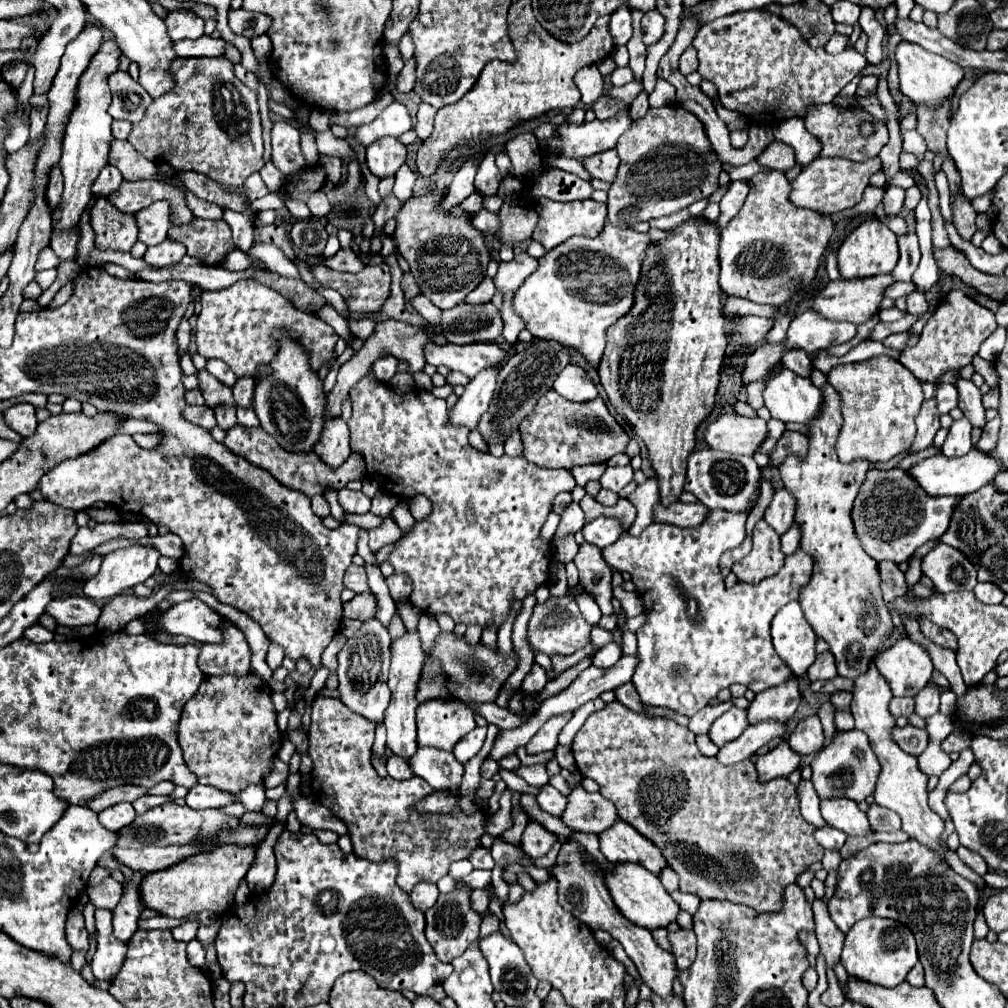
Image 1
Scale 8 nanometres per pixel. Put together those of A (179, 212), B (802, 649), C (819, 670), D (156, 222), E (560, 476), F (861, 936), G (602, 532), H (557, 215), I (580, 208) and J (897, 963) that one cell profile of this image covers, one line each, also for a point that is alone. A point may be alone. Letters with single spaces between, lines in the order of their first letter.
A
B
C
D
E
F J
G
H I

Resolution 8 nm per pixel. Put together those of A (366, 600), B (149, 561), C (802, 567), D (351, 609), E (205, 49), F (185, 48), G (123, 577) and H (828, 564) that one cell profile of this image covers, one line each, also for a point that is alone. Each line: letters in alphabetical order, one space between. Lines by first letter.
A D
B G
C
E F
H

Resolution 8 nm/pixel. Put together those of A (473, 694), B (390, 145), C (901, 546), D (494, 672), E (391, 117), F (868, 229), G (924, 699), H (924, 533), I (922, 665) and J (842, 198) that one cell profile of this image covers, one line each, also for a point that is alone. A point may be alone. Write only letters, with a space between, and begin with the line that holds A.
A D
B
C H
E
F
G
I
J

